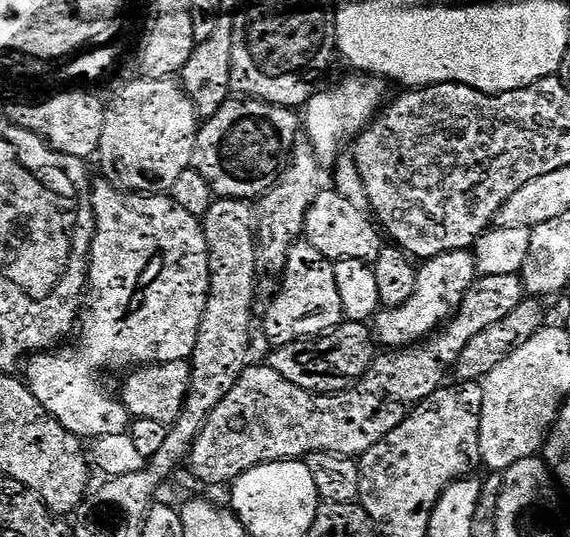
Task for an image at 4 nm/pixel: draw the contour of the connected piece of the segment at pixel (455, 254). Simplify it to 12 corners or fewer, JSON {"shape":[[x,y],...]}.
{"shape":[[470,249],[426,259],[416,290],[380,309],[391,348],[435,333],[459,313],[476,277]]}

